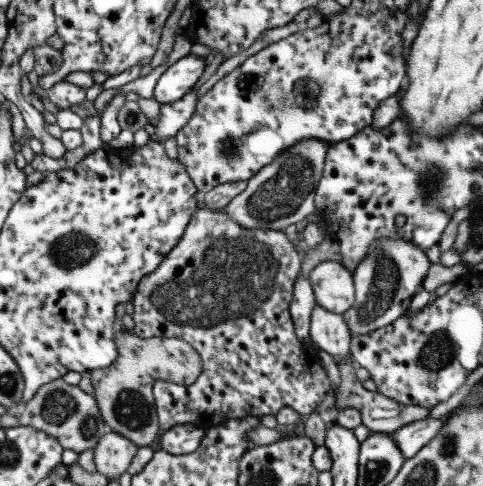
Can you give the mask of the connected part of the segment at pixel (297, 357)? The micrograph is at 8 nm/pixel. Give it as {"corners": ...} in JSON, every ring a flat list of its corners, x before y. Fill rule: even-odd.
{"corners":[[209,208,197,210,191,218,189,224,185,228,181,236,181,240,177,242,177,246,173,246,169,250,169,254,165,254,163,262,151,274,145,274,141,278,141,282,137,284,137,291,133,298,133,321,135,328,131,332,138,338,179,338,181,341,189,342,193,345,194,350,202,359,202,374,197,380,189,386,183,384,175,384,167,380,156,380,152,384,152,393,155,399,155,408,157,418,160,421,159,427,161,432,165,432,180,424,193,424,204,432,215,424,225,424,229,419,240,419,247,416,275,416,281,408,289,407,297,410,302,415,310,414,313,410,322,412,335,408,336,394,331,389,331,381,327,372,323,369,321,362,313,347,306,345,303,341,296,338,292,317,290,316,291,302,295,289,295,280,301,270,301,258,295,246,287,238,284,231,281,230,251,230,243,226,239,226,237,222,229,218,225,212,218,212]]}

